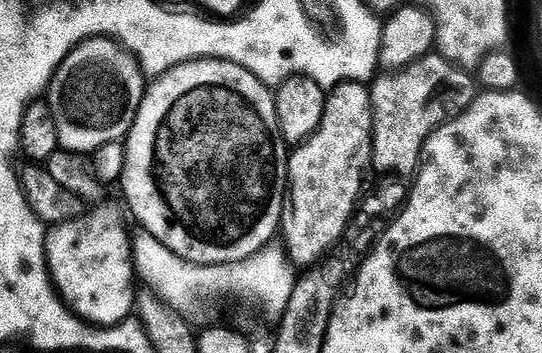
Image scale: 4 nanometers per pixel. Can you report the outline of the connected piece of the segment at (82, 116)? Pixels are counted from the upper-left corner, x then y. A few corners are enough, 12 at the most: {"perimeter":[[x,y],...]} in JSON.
{"perimeter":[[113,40],[58,66],[48,106],[61,150],[125,140],[148,83]]}

